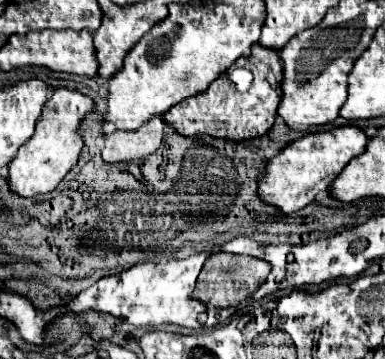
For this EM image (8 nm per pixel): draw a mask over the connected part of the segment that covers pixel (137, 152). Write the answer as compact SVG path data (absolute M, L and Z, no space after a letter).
M150 117L144 127L136 131L114 131L104 137L102 159L106 163L144 159L152 155L164 139L164 121L160 117Z

